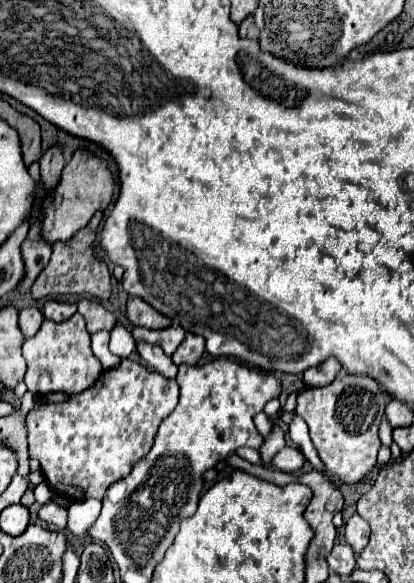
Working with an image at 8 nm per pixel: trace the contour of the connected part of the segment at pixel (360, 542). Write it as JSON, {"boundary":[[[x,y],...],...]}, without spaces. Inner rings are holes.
{"boundary":[[[353,514],[345,524],[345,540],[351,544],[355,552],[361,552],[369,542],[369,524],[359,516]]]}

